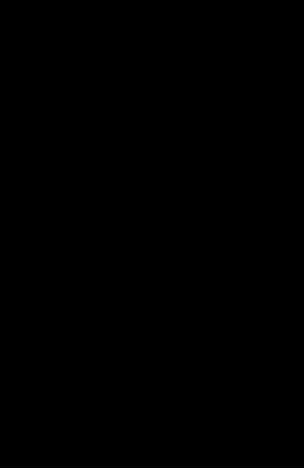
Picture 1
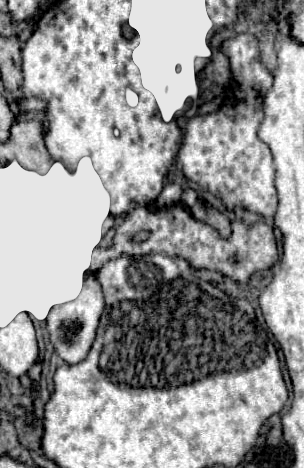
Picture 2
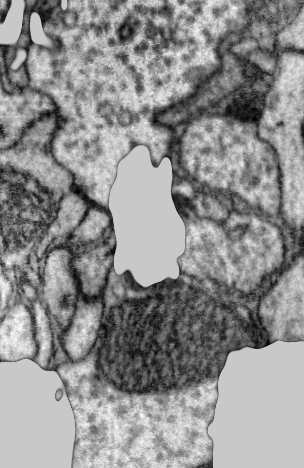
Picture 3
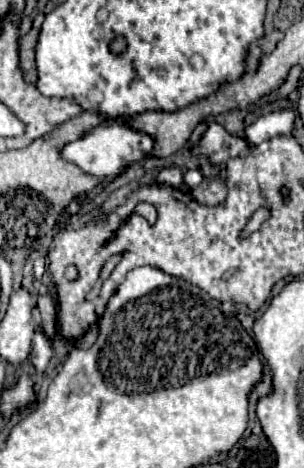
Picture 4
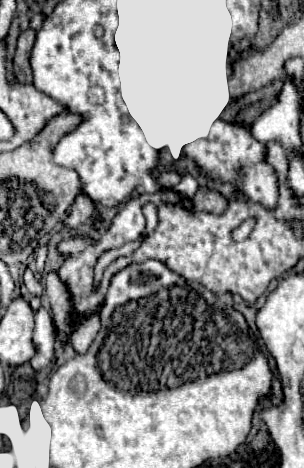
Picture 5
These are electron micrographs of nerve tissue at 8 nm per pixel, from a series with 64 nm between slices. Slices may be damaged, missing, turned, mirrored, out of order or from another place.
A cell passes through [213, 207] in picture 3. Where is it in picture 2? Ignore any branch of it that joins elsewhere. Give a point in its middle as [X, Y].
[204, 214]

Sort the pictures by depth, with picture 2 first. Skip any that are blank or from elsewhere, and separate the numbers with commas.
2, 3, 5, 4

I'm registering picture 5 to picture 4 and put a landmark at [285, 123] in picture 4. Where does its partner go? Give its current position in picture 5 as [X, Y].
[285, 123]

